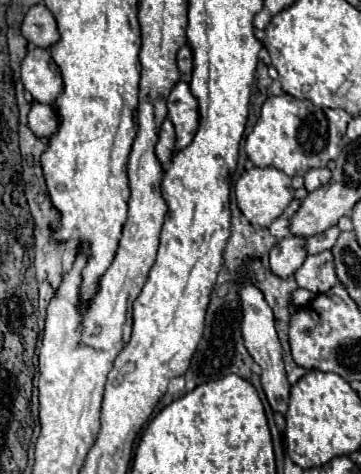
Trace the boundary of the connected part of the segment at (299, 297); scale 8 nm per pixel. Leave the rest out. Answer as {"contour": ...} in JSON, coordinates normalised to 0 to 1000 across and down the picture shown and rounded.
{"contour":[[[825,610],[825,614],[814,614],[814,618],[809,618],[803,639],[825,643],[825,648],[842,648],[842,643],[853,643],[870,627],[875,627],[875,622],[870,622],[870,618],[859,618],[853,610]]]}

